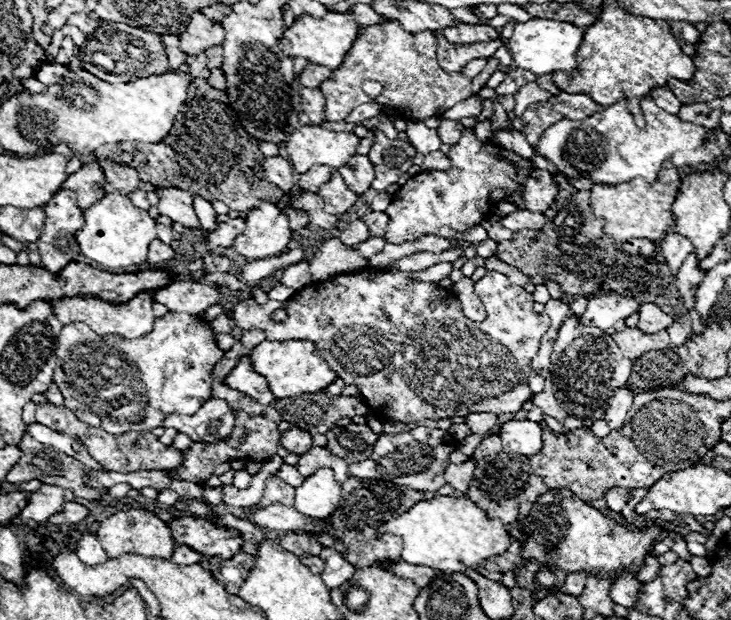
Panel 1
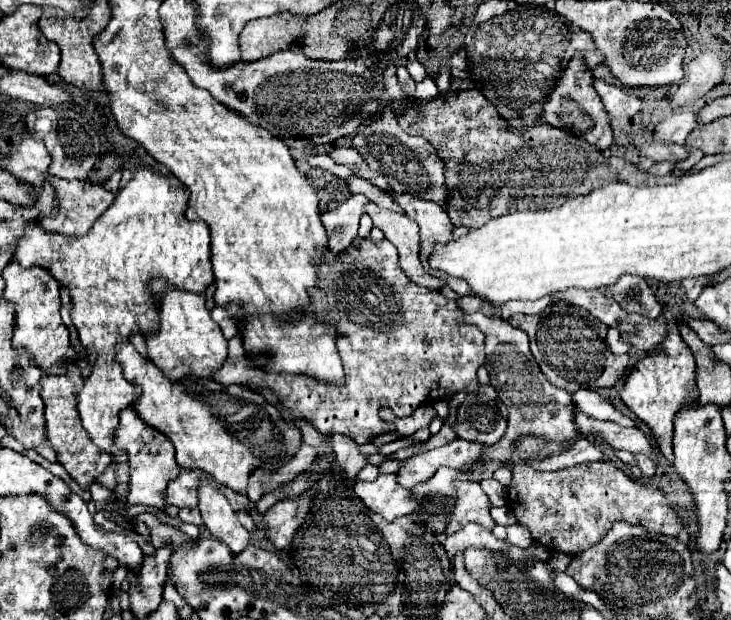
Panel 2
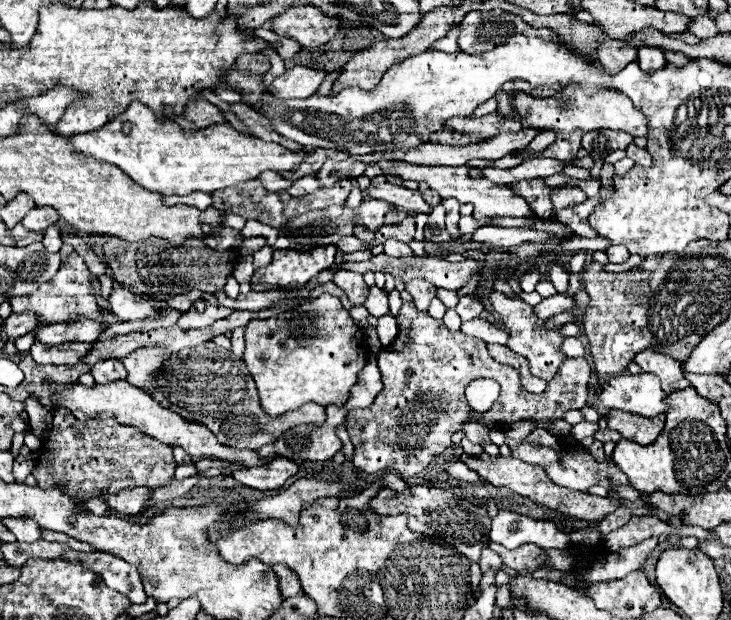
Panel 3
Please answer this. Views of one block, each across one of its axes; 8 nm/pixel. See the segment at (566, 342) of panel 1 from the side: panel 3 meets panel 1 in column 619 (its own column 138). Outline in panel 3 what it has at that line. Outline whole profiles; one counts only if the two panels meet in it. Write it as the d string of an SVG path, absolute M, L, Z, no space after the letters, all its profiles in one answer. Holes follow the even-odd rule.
M150 346L150 348L134 350L126 358L122 358L122 364L128 372L126 382L152 394L154 384L158 382L158 372L166 360L170 360L170 352L166 348Z

